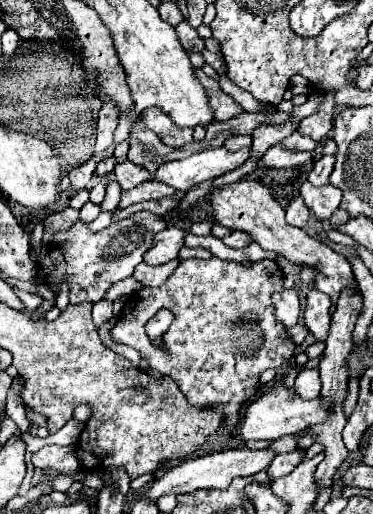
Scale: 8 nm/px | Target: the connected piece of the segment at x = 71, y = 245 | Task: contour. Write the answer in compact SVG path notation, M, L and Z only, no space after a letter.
M137 212L129 216L127 220L121 220L117 224L111 224L99 234L93 234L85 222L77 222L67 232L57 234L43 234L43 248L39 254L39 274L43 278L43 284L51 288L51 284L69 282L71 284L71 304L81 302L99 302L103 300L105 292L111 288L111 284L125 280L133 274L135 266L141 262L143 252L149 250L153 238L157 232L167 228L167 220L163 216L157 216L153 212Z

